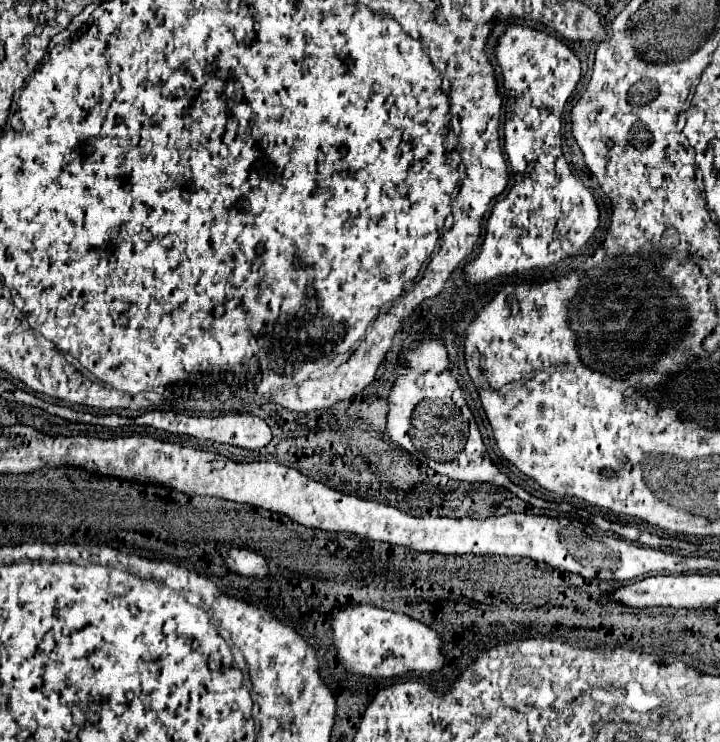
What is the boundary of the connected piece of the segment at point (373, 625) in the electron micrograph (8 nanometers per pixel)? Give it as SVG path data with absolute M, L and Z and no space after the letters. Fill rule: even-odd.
M347 606L333 620L333 636L339 658L345 668L355 674L391 678L405 672L431 672L443 666L441 636L405 614L383 610L377 606Z

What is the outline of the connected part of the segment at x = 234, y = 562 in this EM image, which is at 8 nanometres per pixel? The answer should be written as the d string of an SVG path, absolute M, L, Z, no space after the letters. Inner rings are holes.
M231 548L227 556L227 566L233 572L239 572L241 576L255 576L255 578L265 578L267 576L267 562L263 556L257 552L253 554L251 550L245 548Z

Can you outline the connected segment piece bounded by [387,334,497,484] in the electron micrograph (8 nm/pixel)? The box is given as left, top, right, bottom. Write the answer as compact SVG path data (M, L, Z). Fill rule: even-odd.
M425 334L413 350L403 352L397 382L389 396L387 432L395 444L417 456L437 474L463 482L495 484L497 480L497 466L491 462L481 432L475 428L475 418L449 372L447 348L429 334Z

